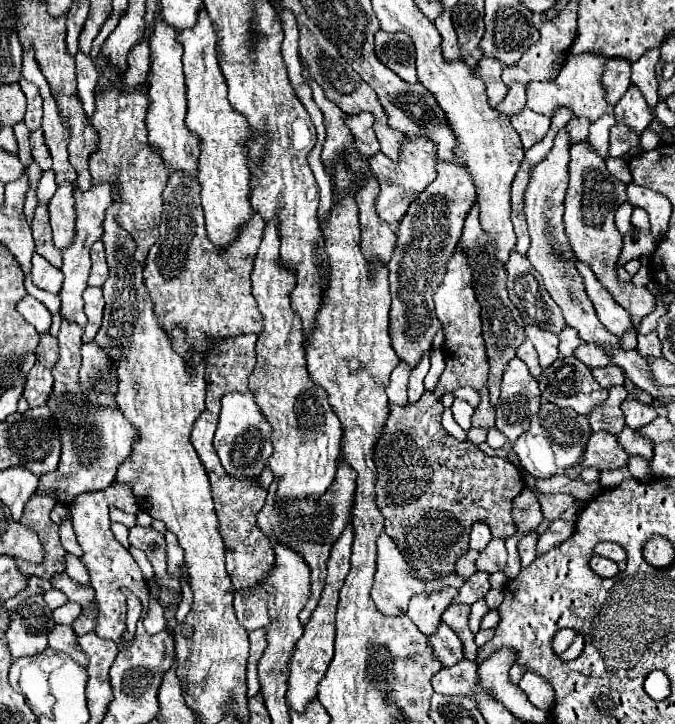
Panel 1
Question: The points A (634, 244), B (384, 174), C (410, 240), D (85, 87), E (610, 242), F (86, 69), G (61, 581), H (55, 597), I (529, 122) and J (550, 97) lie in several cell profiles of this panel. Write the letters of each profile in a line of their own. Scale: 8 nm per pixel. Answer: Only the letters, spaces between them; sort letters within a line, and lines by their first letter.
A
B
C
D F
E
G
H
I
J

